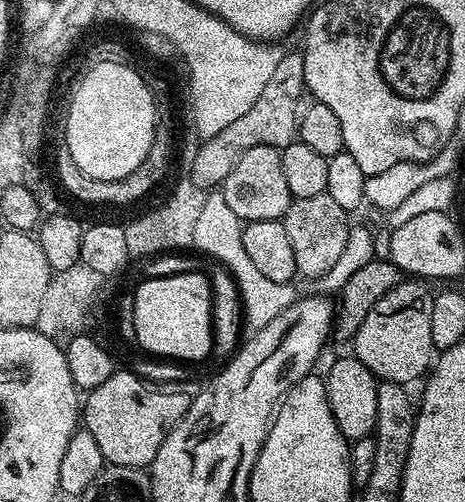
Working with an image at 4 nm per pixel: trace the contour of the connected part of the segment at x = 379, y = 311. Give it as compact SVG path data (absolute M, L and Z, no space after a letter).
M401 281L372 305L355 332L353 358L360 360L379 380L410 385L413 379L421 380L431 370L436 355L431 328L434 295L426 287L429 286L422 281Z

